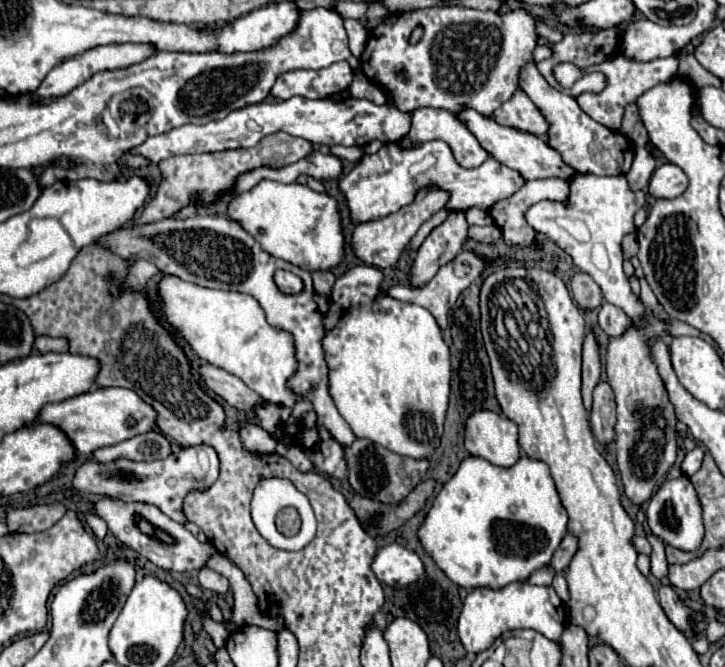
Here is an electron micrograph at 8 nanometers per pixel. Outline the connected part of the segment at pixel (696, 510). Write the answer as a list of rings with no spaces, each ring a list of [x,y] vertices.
[[[680,475],[678,479],[664,481],[664,485],[652,495],[646,511],[646,521],[652,531],[664,545],[680,549],[680,551],[696,551],[704,537],[702,527],[702,507],[696,497],[694,485],[688,481],[686,475]]]

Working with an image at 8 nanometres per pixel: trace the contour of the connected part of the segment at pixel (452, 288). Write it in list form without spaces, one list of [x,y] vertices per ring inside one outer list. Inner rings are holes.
[[[462,251],[458,253],[458,257],[450,263],[446,263],[438,273],[436,277],[426,283],[422,289],[388,289],[388,295],[394,297],[394,299],[400,299],[400,301],[408,301],[408,303],[416,303],[416,305],[422,305],[424,309],[428,309],[434,319],[438,321],[440,329],[446,329],[446,315],[448,315],[448,309],[456,303],[458,299],[458,293],[462,293],[462,289],[466,289],[476,277],[480,277],[482,269],[486,269],[486,265],[482,265],[482,261],[478,261],[478,257],[474,257],[474,253],[470,251]]]

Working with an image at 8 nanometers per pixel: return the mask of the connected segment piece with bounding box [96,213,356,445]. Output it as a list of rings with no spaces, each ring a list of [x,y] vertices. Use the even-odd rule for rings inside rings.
[[[198,213],[188,219],[162,219],[154,223],[144,223],[144,225],[124,225],[112,233],[98,237],[96,245],[110,249],[112,253],[120,255],[124,261],[148,259],[162,273],[182,277],[184,281],[190,281],[202,287],[240,291],[240,293],[252,295],[260,303],[268,323],[276,329],[288,331],[294,337],[298,367],[286,385],[296,395],[296,401],[300,399],[310,401],[312,409],[316,411],[316,425],[330,431],[338,443],[350,445],[350,441],[356,439],[352,429],[346,425],[346,421],[338,413],[328,393],[328,369],[326,369],[322,343],[320,343],[322,341],[322,315],[312,299],[314,287],[312,287],[312,277],[308,271],[288,261],[276,259],[264,249],[260,251],[258,241],[250,237],[250,233],[246,233],[236,221],[214,215],[214,213],[208,213],[208,215]],[[276,269],[286,269],[298,275],[304,283],[304,289],[298,295],[282,293],[274,283]]]

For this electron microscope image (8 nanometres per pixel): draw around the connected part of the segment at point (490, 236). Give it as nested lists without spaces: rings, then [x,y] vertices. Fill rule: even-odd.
[[[486,225],[486,227],[470,227],[468,237],[480,243],[494,243],[500,239],[500,229],[496,225]]]

